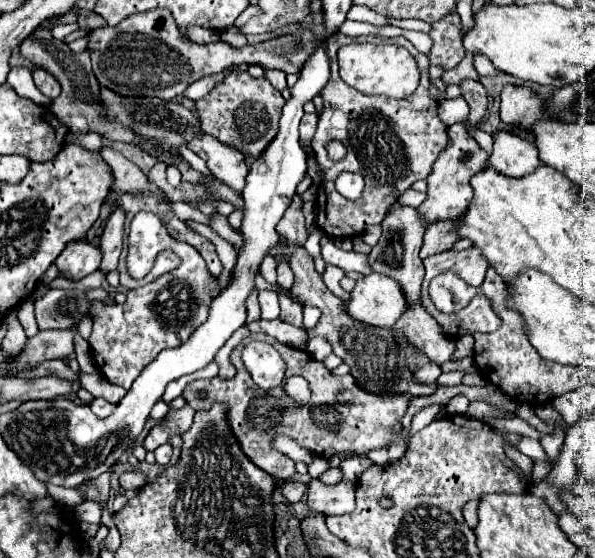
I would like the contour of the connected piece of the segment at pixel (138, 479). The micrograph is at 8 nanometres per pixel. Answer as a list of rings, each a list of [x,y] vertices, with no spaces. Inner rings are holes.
[[[133,470],[133,472],[121,474],[119,484],[121,484],[123,490],[137,490],[137,488],[141,488],[143,484],[147,484],[147,480],[145,480],[145,476],[143,476],[139,470]]]

